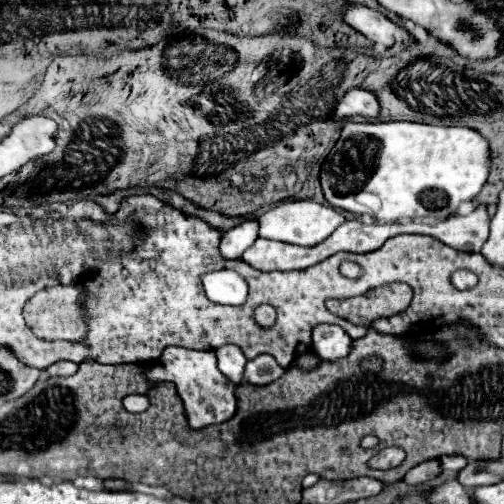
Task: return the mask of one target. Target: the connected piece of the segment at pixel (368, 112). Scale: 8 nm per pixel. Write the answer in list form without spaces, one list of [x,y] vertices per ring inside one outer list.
[[[362,87],[350,89],[342,101],[336,107],[336,119],[346,119],[346,117],[378,117],[380,107],[378,107],[378,97],[372,91],[366,91]]]

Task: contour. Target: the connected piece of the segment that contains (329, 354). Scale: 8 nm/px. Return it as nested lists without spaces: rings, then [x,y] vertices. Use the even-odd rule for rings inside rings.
[[[318,325],[312,331],[312,341],[314,341],[314,351],[324,361],[344,359],[352,351],[352,337],[346,335],[344,329],[338,325]]]

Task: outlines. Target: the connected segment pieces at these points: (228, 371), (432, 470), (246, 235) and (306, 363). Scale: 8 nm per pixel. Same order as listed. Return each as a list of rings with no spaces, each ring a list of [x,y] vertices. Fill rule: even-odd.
[[[224,345],[224,347],[216,349],[214,353],[216,353],[216,359],[218,359],[220,371],[222,371],[228,379],[232,379],[234,383],[240,383],[242,371],[244,371],[244,365],[246,365],[244,353],[242,353],[236,345]]]
[[[434,459],[434,461],[418,463],[416,467],[412,467],[404,475],[404,483],[408,483],[408,485],[422,485],[422,483],[428,483],[428,481],[440,477],[440,475],[442,475],[442,463],[438,459]]]
[[[248,219],[224,233],[222,243],[220,243],[220,251],[226,259],[240,259],[242,253],[248,247],[252,247],[256,239],[258,239],[258,221]]]
[[[304,353],[299,355],[295,362],[299,365],[302,371],[309,372],[312,369],[316,368],[316,365],[320,363],[320,359],[318,359],[318,355],[315,353]]]

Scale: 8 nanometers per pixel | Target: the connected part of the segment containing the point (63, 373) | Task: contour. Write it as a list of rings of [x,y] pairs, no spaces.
[[[54,363],[50,367],[46,367],[46,375],[48,377],[68,377],[76,373],[76,365],[74,363]]]

